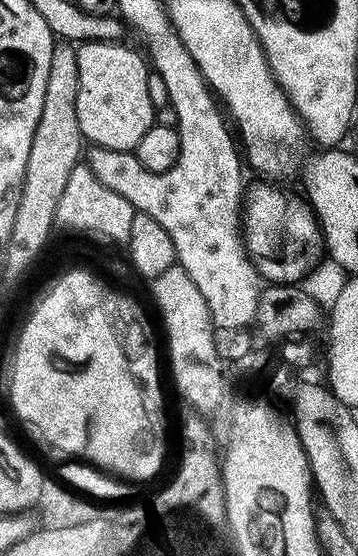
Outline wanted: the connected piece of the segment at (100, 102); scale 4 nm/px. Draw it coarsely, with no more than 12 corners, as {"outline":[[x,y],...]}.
{"outline":[[81,42],[79,133],[135,151],[154,124],[145,55]]}

